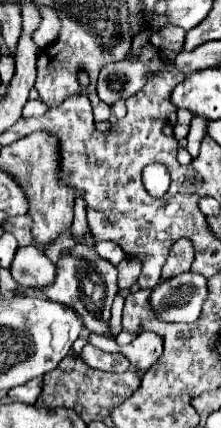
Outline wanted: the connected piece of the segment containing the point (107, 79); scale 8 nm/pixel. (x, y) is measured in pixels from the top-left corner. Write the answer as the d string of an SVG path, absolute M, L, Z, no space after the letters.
M146 44L136 62L124 60L114 62L112 66L104 66L98 78L98 96L110 106L118 98L130 98L146 84L148 72L158 70L160 66L162 60L158 52L152 48L152 44Z

